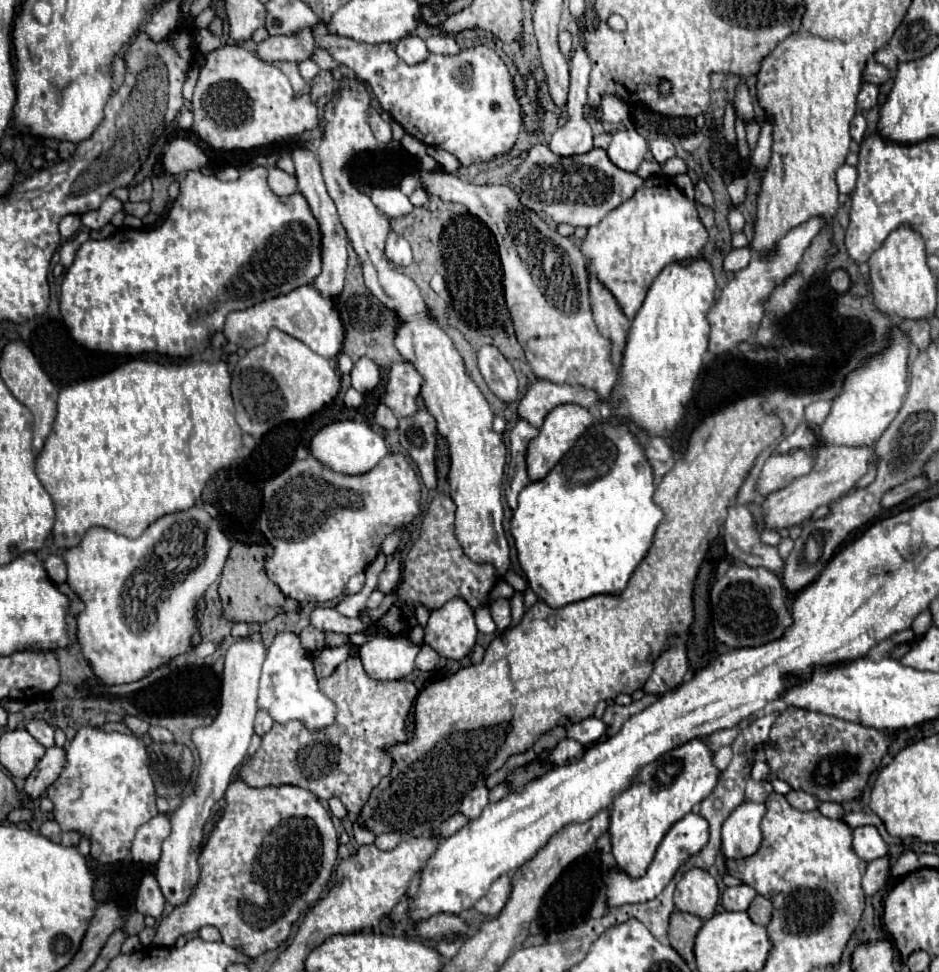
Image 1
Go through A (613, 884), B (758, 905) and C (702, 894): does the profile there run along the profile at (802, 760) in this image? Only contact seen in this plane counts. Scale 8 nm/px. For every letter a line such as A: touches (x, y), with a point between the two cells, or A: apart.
A: apart
B: apart
C: apart

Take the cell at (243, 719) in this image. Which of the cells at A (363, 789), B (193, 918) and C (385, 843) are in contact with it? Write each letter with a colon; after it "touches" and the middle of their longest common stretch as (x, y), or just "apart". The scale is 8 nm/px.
A: touches (240, 767)
B: touches (199, 875)
C: apart

